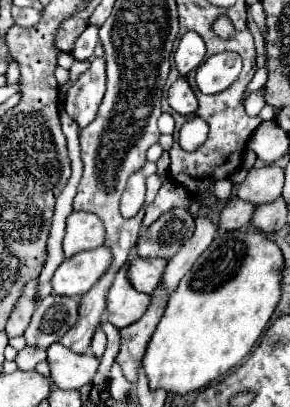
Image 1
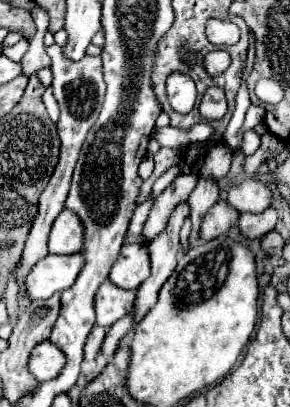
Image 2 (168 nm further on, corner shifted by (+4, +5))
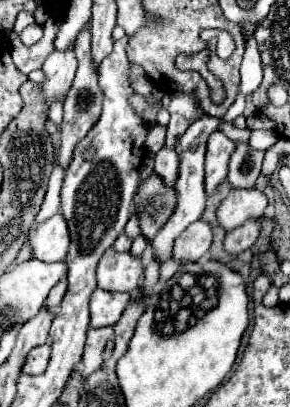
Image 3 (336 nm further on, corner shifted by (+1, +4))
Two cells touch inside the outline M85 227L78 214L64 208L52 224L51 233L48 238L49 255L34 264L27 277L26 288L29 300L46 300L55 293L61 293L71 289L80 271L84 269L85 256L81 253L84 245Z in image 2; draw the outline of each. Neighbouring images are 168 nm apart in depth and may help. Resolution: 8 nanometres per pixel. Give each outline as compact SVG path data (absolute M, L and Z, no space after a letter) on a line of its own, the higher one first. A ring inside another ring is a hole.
M64 208L52 224L48 238L49 254L68 255L81 252L85 227L78 214Z
M81 252L45 256L34 264L25 280L29 300L46 300L55 293L71 289L84 265L85 256Z

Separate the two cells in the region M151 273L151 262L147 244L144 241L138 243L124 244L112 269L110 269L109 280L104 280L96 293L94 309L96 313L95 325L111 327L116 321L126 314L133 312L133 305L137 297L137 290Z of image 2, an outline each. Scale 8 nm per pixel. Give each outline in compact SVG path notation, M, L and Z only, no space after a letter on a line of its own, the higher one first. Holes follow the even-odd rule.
M144 241L124 244L112 269L109 280L125 290L138 290L140 284L148 279L151 273L151 262L147 244Z
M104 280L95 297L95 325L111 327L126 314L131 314L136 297L137 290L121 289L112 281Z

